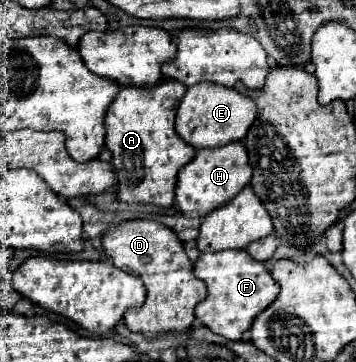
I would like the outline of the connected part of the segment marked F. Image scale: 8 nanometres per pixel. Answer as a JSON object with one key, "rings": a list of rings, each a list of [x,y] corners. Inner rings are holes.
{"rings":[[[217,251],[217,253],[201,253],[193,267],[195,277],[207,283],[209,295],[195,309],[197,319],[209,327],[213,333],[225,337],[227,341],[241,341],[243,333],[251,329],[253,319],[277,299],[279,283],[271,277],[271,271],[265,263],[255,261],[247,251]]]}

